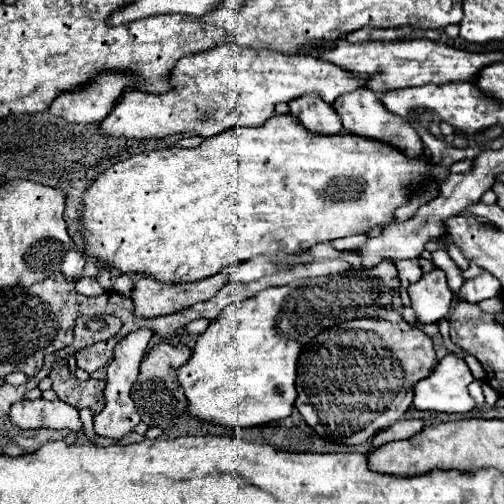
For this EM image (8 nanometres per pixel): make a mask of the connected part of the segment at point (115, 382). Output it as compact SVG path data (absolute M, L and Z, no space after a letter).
M137 330L137 332L131 332L127 334L115 348L113 352L113 360L109 362L107 366L107 386L105 386L105 408L103 412L99 412L93 422L95 422L95 432L99 436L105 436L105 438L111 438L111 440L121 440L125 434L133 432L135 426L141 422L139 414L137 414L137 408L135 408L135 402L131 400L131 388L139 376L139 364L141 364L141 358L143 358L143 352L151 340L153 332L151 330Z

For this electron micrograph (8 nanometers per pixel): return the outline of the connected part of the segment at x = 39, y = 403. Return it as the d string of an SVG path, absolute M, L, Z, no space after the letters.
M21 400L13 404L9 416L19 428L67 428L73 432L81 430L79 410L61 400Z

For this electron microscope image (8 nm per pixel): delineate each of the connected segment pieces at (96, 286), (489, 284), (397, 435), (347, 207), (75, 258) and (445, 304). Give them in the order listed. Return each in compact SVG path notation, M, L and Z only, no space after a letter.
M81 278L75 288L77 288L79 294L85 294L85 296L97 296L97 294L105 292L97 278Z
M485 272L477 278L465 280L465 284L459 292L459 298L467 300L471 304L479 304L481 300L495 298L497 294L501 294L501 284L497 284L497 280L493 280L493 276L489 276L489 272Z
M399 420L395 422L391 428L385 428L381 432L377 432L371 440L371 446L373 448L379 448L387 442L393 442L393 440L405 440L405 438L411 438L415 436L417 432L423 430L423 420Z
M289 114L285 116L271 116L263 126L257 126L257 128L229 128L217 136L211 136L211 138L205 138L201 146L197 148L163 148L163 150L153 150L153 152L147 152L147 154L137 154L137 156L131 156L129 160L123 160L123 162L117 162L113 164L111 168L107 168L93 184L91 188L85 192L85 212L83 212L83 240L85 240L85 250L89 256L95 256L103 262L109 262L113 264L115 268L119 268L121 272L139 272L139 274L145 274L145 276L153 276L157 280L165 280L165 282L191 282L191 280L203 280L211 274L217 274L221 268L229 266L229 264L237 264L241 260L247 260L247 258L255 258L257 254L275 254L277 250L283 250L283 252L301 252L301 250L309 250L311 246L319 244L319 242L331 242L331 240L337 240L337 238L347 238L347 236L355 236L355 234L367 234L371 228L375 226L387 226L389 222L395 220L395 210L403 204L407 204L411 200L411 196L421 190L425 184L433 182L435 176L431 174L433 170L433 160L431 156L405 156L405 152L397 152L397 148L391 148L389 144L381 144L379 140L365 140L363 136L353 136L353 134L333 134L333 136L317 136L315 132L309 132L307 128L301 128L301 124L297 124L297 120L293 120Z
M71 250L67 256L65 256L65 260L63 260L63 264L61 264L61 272L65 274L65 276L73 276L75 280L79 280L81 278L81 272L83 272L83 266L85 266L85 256L79 252L79 250Z
M431 270L421 276L419 282L407 288L411 296L411 306L419 322L431 324L439 318L445 318L451 310L453 292L447 284L447 276L443 270Z

